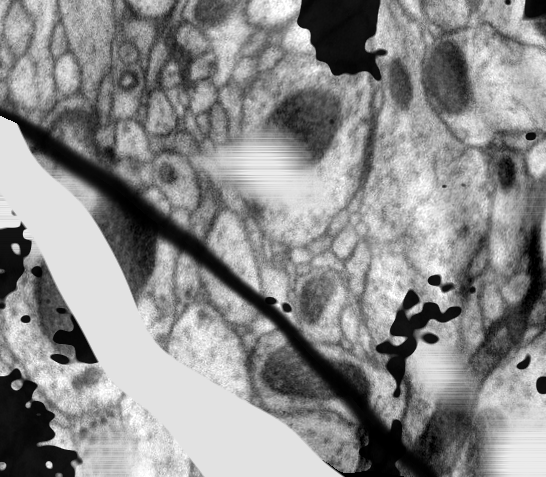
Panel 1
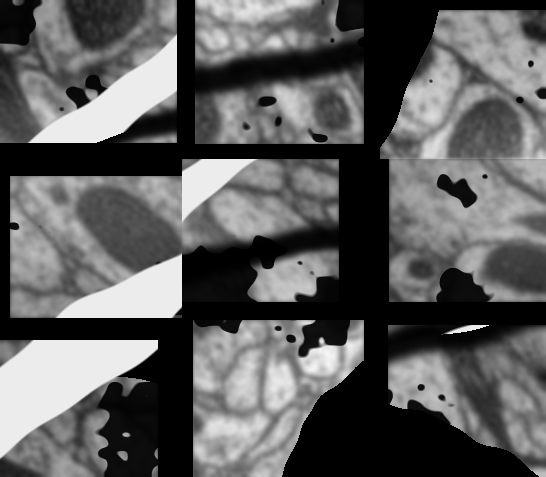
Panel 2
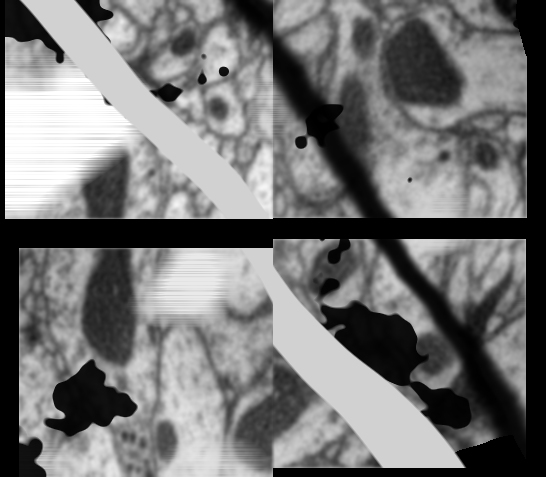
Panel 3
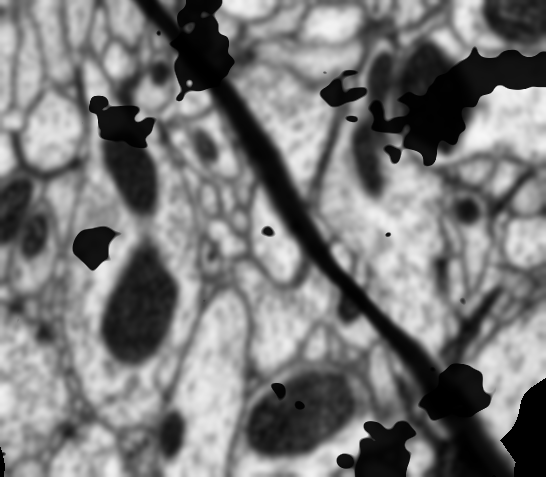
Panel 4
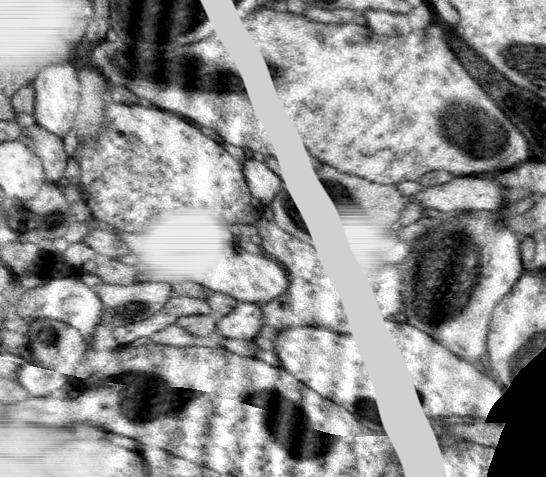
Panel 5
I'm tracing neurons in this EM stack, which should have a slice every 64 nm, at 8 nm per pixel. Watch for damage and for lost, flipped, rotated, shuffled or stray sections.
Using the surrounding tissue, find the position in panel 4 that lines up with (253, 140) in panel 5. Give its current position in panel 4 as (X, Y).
(337, 218)

